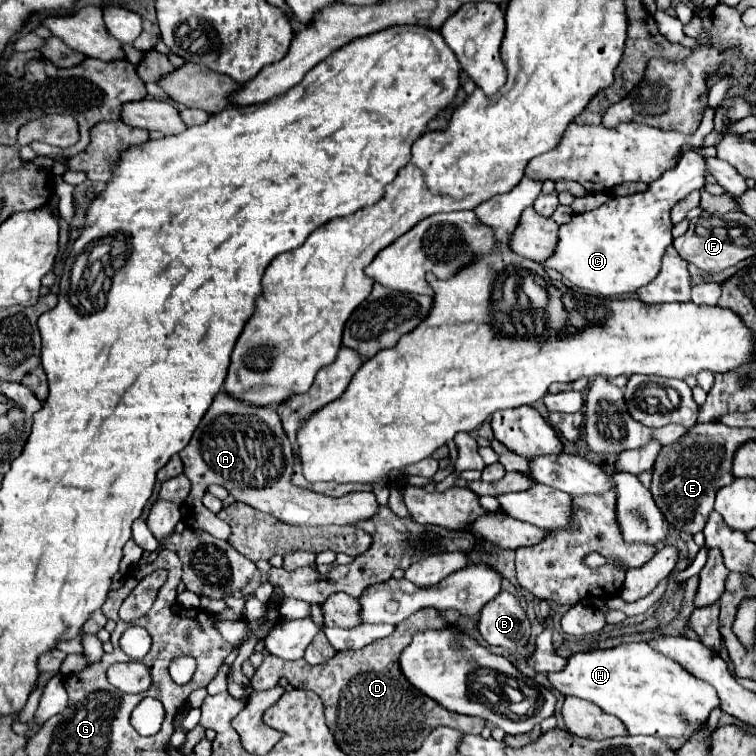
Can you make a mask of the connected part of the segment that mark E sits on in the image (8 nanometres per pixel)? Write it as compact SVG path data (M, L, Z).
M705 423L691 427L687 435L661 449L661 455L657 457L653 467L655 471L651 481L651 493L657 507L673 529L691 535L703 531L705 515L713 511L713 499L717 489L733 481L731 461L743 441L745 439L739 429L731 429L721 423Z

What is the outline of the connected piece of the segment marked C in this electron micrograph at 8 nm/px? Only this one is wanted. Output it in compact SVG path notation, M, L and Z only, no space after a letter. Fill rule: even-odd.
M685 151L677 167L661 175L657 183L651 183L649 191L629 197L611 197L601 207L579 213L571 223L561 225L557 251L543 267L557 269L563 275L563 282L576 292L608 299L635 293L659 273L661 257L667 245L673 243L673 223L669 217L673 205L691 191L701 189L705 175L705 159L695 151Z

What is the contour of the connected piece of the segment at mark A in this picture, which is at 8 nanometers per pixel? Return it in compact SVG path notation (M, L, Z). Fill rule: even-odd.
M221 391L195 429L189 445L179 453L185 465L185 475L193 485L189 497L181 505L183 523L193 529L203 527L199 525L201 497L211 483L221 483L221 487L225 487L237 501L247 503L257 511L269 513L287 525L353 525L377 515L379 503L373 493L327 497L309 489L293 487L293 455L289 447L289 439L275 409L245 407L245 403L235 403L235 399L229 399L229 395Z

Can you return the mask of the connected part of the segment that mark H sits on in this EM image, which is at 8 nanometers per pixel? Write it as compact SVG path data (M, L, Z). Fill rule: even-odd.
M623 643L613 649L597 649L597 651L585 651L575 653L567 659L567 667L561 673L549 673L551 685L561 691L563 695L573 695L579 699L587 699L591 703L597 703L605 713L617 715L629 735L653 735L653 737L685 737L691 739L701 725L707 723L709 713L719 707L719 697L715 687L709 683L693 677L689 671L685 671L675 659L659 653L649 643Z

